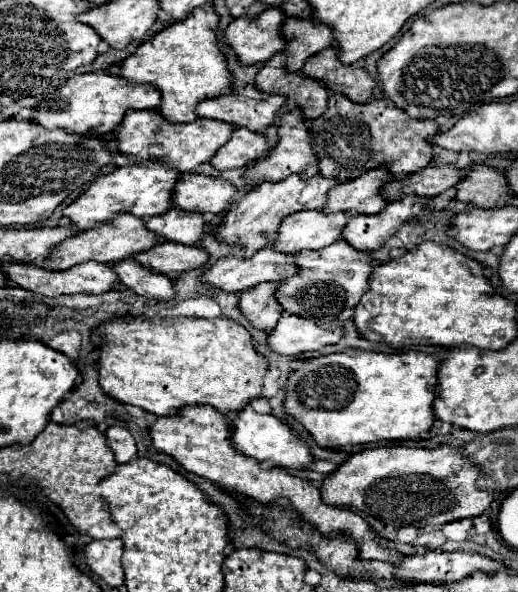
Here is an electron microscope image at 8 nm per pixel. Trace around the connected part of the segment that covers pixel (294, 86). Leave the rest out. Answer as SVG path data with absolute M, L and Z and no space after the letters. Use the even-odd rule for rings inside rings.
M277 53L261 67L255 75L255 89L289 97L291 103L303 109L305 119L319 117L331 95L319 81L301 77L301 73L285 73L285 53Z

